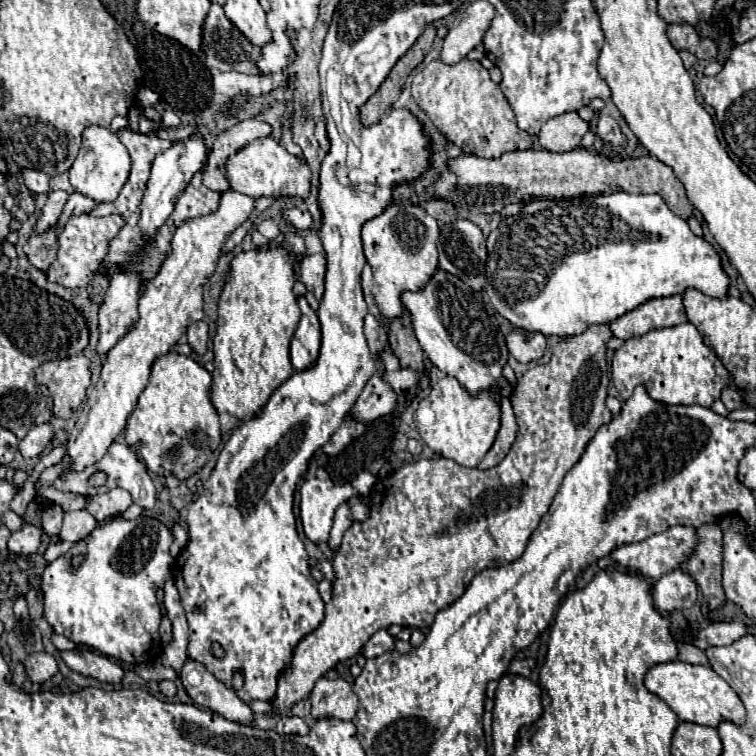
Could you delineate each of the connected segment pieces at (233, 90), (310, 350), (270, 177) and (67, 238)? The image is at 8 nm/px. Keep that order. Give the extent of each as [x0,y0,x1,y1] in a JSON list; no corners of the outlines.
[[212,72,260,98],[290,296,320,370],[226,138,312,200],[46,214,124,288]]

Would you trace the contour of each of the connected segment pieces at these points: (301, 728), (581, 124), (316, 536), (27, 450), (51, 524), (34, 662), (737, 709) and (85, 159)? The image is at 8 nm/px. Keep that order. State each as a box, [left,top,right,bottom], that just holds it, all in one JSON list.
[[276,716,308,734],[538,112,588,152],[300,478,356,544],[18,424,52,460],[42,504,64,536],[24,652,58,684],[646,660,746,728],[68,126,130,202]]

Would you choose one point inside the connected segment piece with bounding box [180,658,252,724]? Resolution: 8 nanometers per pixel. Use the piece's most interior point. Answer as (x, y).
(203, 688)

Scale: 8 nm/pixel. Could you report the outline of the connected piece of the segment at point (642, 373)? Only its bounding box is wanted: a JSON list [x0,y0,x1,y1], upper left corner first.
[612,322,730,408]

